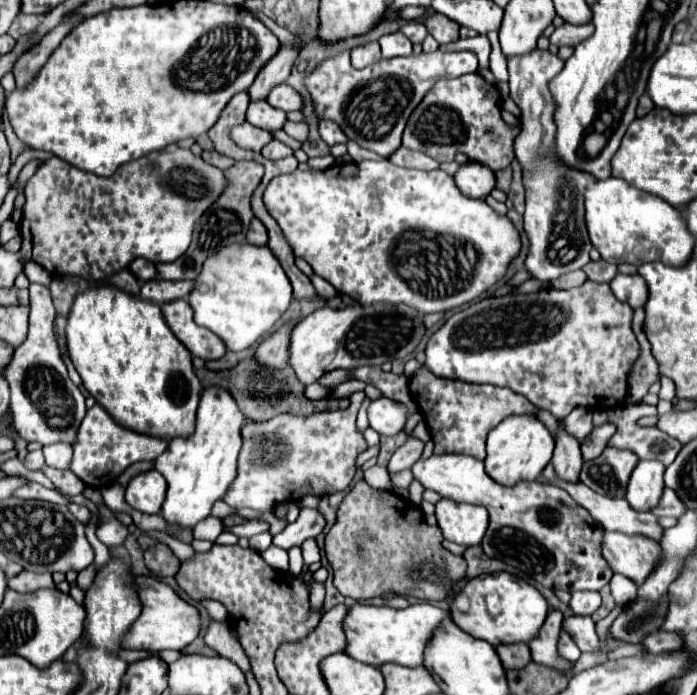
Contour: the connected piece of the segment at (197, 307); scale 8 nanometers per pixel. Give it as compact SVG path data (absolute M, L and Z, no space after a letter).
M226 246L204 262L188 302L198 326L218 334L228 350L240 352L258 342L290 308L292 286L268 246Z

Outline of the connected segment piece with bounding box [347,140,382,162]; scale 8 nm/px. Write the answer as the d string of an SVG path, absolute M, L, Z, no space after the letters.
M353 140L347 142L347 152L354 162L362 162L362 160L380 160L380 158L382 158L382 156L376 154L376 152L368 152L368 150L360 148L360 145Z

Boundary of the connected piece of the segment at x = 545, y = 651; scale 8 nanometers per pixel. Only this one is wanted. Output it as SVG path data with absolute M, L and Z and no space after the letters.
M552 610L552 614L548 614L540 634L528 646L532 650L532 660L536 664L570 674L572 668L576 666L576 662L570 662L558 654L558 638L560 638L558 634L562 630L562 620L564 620L562 612Z

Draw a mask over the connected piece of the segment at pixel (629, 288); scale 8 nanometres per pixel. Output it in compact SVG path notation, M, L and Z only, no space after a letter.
M616 274L614 280L610 282L610 288L614 292L614 296L620 300L620 302L626 302L630 304L632 308L638 308L638 306L644 306L646 300L648 300L648 288L646 288L646 282L642 276L638 274Z

